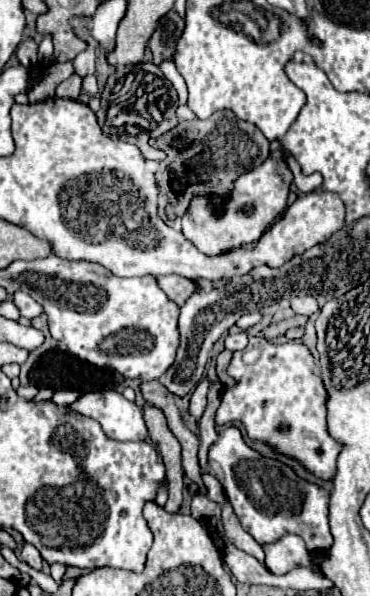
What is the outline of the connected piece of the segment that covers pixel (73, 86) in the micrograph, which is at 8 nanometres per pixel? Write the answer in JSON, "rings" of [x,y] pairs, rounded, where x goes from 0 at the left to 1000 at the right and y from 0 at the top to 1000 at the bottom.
{"rings":[[[195,126],[195,136],[184,136],[184,153],[157,153],[157,163],[205,169],[216,159],[216,139],[222,139],[222,133],[211,126]]]}

